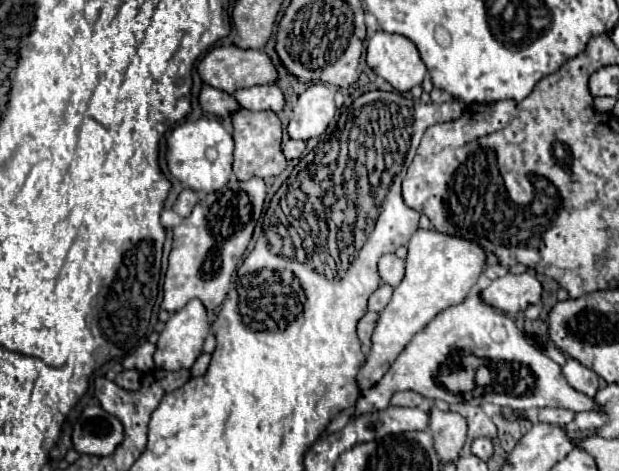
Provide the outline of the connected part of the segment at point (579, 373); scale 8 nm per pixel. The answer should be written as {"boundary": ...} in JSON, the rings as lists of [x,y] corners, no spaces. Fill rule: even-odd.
{"boundary":[[[567,360],[567,364],[563,366],[563,374],[565,374],[565,378],[567,378],[567,382],[575,388],[575,390],[579,390],[579,392],[583,392],[583,394],[587,394],[587,396],[595,396],[595,392],[597,392],[597,384],[599,384],[599,376],[591,370],[591,368],[587,368],[587,366],[583,366],[581,362],[577,362],[577,360]]]}

